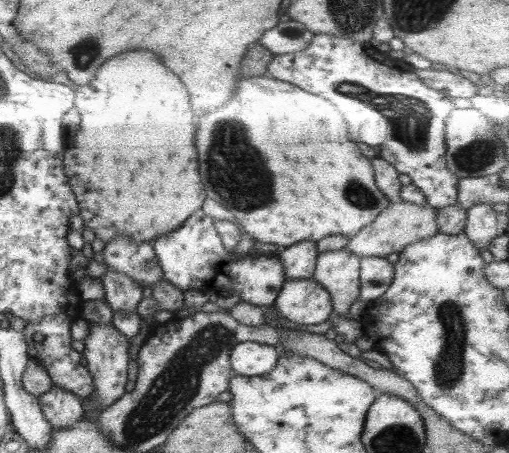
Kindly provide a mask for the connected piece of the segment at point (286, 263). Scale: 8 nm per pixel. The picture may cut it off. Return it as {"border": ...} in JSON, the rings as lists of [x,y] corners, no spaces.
{"border":[[[298,241],[277,252],[287,278],[311,278],[318,254],[314,241]]]}

